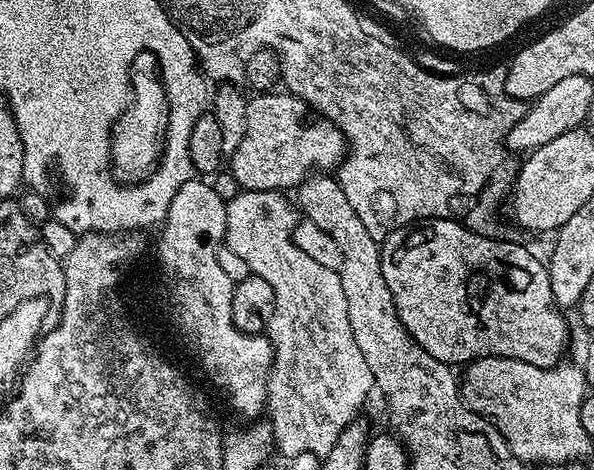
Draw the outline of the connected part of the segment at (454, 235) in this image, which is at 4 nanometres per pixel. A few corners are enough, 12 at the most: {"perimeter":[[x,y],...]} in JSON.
{"perimeter":[[455,219],[380,244],[409,336],[447,365],[556,367],[548,266]]}

